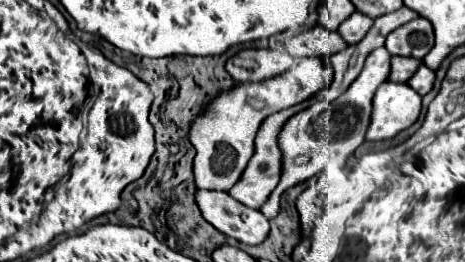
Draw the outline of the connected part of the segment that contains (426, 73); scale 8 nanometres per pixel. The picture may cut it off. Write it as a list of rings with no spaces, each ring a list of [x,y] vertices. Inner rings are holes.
[[[421,64],[421,66],[415,70],[415,74],[409,78],[407,84],[409,84],[417,94],[425,96],[425,94],[431,90],[433,80],[435,80],[435,72],[433,72],[431,68],[427,68],[425,64]]]

